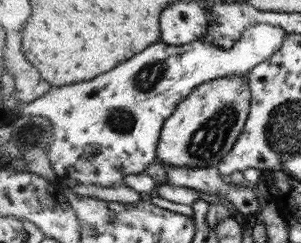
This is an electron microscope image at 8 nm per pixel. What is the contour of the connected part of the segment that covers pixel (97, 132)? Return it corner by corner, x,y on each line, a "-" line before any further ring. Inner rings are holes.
255,24
243,31
242,37
231,48
209,41
208,32
204,38
195,43
181,46
153,44
147,52
131,58
109,74
97,78
54,87
43,98
30,103
23,103
16,109
18,117
46,116
53,121
56,139
50,148
49,158
61,179
74,178
80,184
97,184
98,186
115,186
126,182
130,175
146,173
153,163
159,161
159,145
162,132
168,118
171,118
179,105
192,92
210,80
226,76
247,76
258,64
270,58
285,42
285,30
269,24

